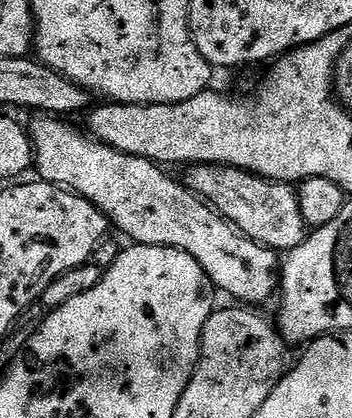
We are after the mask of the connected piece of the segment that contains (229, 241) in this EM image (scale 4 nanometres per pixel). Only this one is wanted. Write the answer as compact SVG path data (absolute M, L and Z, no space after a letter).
M37 116L37 118L33 122L33 130L31 126L31 141L33 144L33 160L35 163L35 171L37 170L36 177L40 179L42 182L47 182L51 186L60 186L62 190L70 190L73 194L77 194L80 198L85 198L92 204L92 206L97 206L100 208L101 213L105 215L106 218L109 219L110 223L114 227L117 226L122 230L123 233L129 237L128 241L133 244L140 244L142 246L166 246L167 248L175 248L176 250L182 250L183 252L187 252L197 261L199 264L199 268L203 268L203 272L214 284L214 287L218 291L221 290L225 294L230 294L233 298L238 298L238 303L248 304L250 307L257 308L257 305L260 302L265 302L269 297L276 295L279 290L279 254L276 250L271 250L267 246L261 246L255 240L251 240L248 238L246 234L241 234L237 231L236 226L232 226L227 219L221 217L220 214L217 213L216 210L213 209L212 206L209 205L208 202L200 199L197 195L193 194L189 190L186 190L184 185L180 181L177 182L173 178L168 178L167 175L164 174L162 167L158 165L156 162L148 162L146 158L136 158L135 156L131 156L130 154L124 154L123 152L119 152L115 148L111 148L110 146L105 146L103 143L98 142L96 138L90 136L88 133L82 132L80 134L79 131L76 130L73 126L68 126L68 121L62 120L57 116Z

